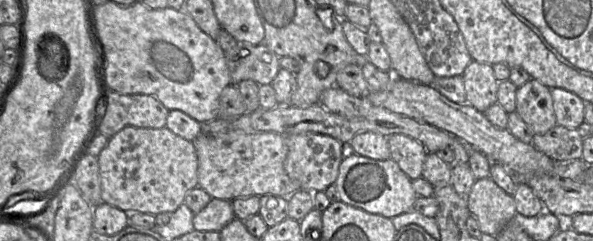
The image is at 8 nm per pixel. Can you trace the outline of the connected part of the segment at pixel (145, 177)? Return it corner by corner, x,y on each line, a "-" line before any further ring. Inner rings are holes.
126,126
109,138
98,155
102,202
127,213
158,215
173,213
184,203
187,192
198,187
198,157
193,141
188,141
167,127
142,128

